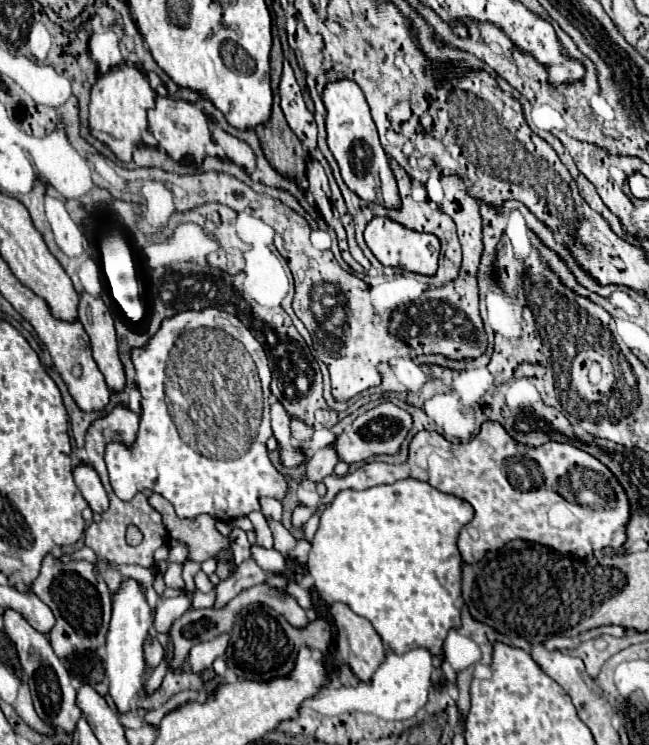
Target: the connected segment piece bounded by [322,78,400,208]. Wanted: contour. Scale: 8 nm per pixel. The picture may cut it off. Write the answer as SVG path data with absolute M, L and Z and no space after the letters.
M346 78L332 80L322 90L322 102L326 108L328 148L340 166L340 174L346 186L364 200L378 202L386 208L398 208L400 196L398 196L396 180L388 166L388 156L380 144L374 120L370 116L370 108L366 104L360 86L354 80L346 80Z

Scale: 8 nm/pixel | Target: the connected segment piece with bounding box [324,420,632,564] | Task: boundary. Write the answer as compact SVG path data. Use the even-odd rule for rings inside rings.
M492 420L482 422L480 432L466 444L450 442L438 432L418 432L410 442L410 458L402 466L366 462L346 476L330 474L324 480L328 488L324 502L332 502L346 488L366 490L404 478L428 482L444 494L470 502L474 516L460 528L456 542L468 564L478 564L486 552L494 552L510 540L544 544L578 558L604 548L616 550L626 542L626 524L632 516L626 490L598 458L554 440L538 448L520 444Z

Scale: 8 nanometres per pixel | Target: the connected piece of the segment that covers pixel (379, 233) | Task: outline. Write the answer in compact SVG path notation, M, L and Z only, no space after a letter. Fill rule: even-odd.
M374 216L366 230L364 230L364 240L368 244L368 248L372 250L372 254L380 260L380 264L384 266L394 266L394 268L404 268L416 274L426 274L432 276L438 268L438 254L440 254L440 240L434 234L428 232L416 232L410 230L406 226L402 226L400 222L394 222L390 218L380 218Z

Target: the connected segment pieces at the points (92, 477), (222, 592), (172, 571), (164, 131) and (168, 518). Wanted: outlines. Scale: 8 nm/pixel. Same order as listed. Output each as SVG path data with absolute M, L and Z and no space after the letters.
M80 462L74 468L74 482L80 488L82 496L88 500L92 512L102 514L108 508L108 496L100 482L100 476L98 472L94 472L94 468L88 462Z
M244 560L228 580L218 584L218 596L216 596L214 606L216 608L224 606L228 600L238 596L242 590L262 584L264 580L266 580L266 572L254 560Z
M168 564L168 570L166 570L166 574L162 578L164 578L168 588L176 588L176 590L183 588L182 564Z
M158 96L156 106L148 112L148 126L162 150L166 150L168 156L174 160L180 160L188 154L194 156L194 160L200 164L202 158L206 156L206 144L212 140L210 128L208 128L208 118L204 112L188 102L188 100L174 100L170 96Z
M150 494L148 500L150 500L150 506L162 514L162 520L164 520L164 526L166 526L170 538L176 538L176 540L180 540L180 542L186 542L186 544L190 546L188 560L192 560L192 562L204 562L204 560L208 560L212 554L216 554L218 550L222 550L222 548L228 546L228 540L216 530L212 516L202 514L202 516L196 516L194 520L182 520L182 518L174 512L174 506L172 506L164 496L160 496L160 494Z

